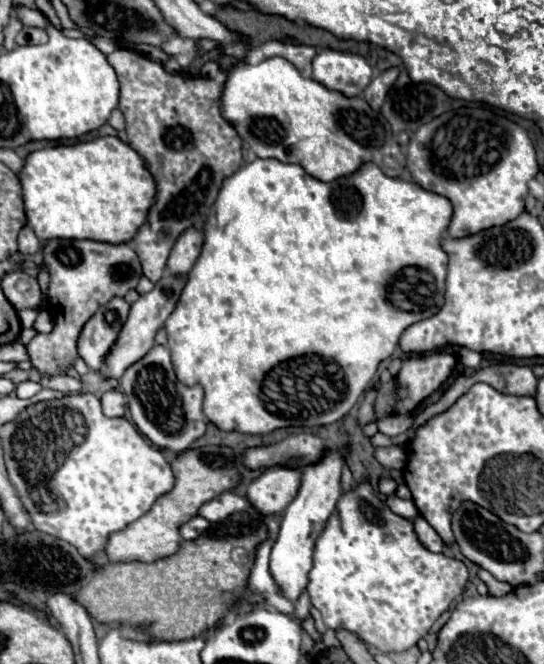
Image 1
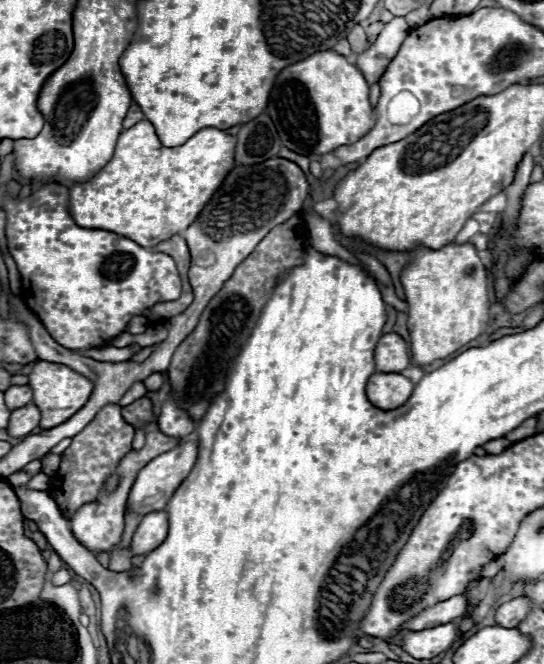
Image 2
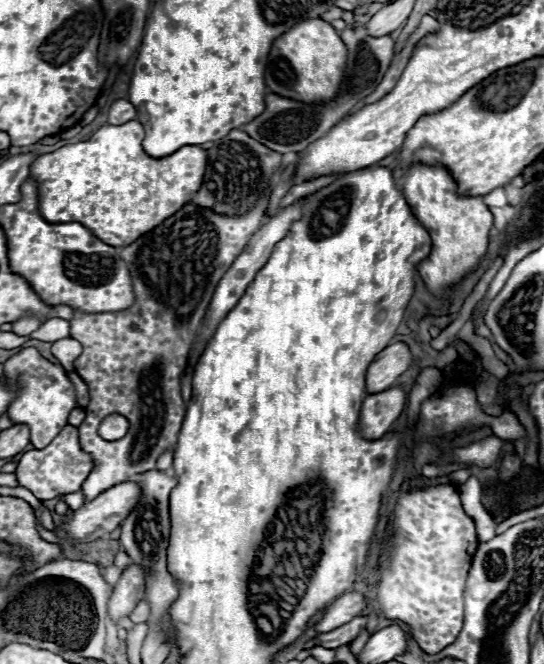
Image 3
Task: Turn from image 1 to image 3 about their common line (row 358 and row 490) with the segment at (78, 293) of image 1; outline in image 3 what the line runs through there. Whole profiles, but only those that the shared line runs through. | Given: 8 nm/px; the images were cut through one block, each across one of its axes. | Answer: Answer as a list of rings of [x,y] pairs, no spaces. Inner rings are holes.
[[[68,424],[46,448],[24,452],[22,460],[18,462],[16,476],[18,482],[24,488],[28,488],[38,500],[50,500],[56,496],[76,492],[82,486],[82,482],[88,478],[90,470],[92,470],[92,458],[78,444],[78,428]]]

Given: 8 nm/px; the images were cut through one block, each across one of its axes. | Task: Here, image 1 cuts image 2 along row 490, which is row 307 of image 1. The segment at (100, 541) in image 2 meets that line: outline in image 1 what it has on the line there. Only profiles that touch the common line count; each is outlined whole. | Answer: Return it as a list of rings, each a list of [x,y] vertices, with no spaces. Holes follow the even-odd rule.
[[[114,298],[106,306],[102,306],[84,326],[78,336],[78,356],[92,368],[100,370],[106,352],[112,348],[120,324],[124,324],[128,316],[130,304],[124,298]]]

